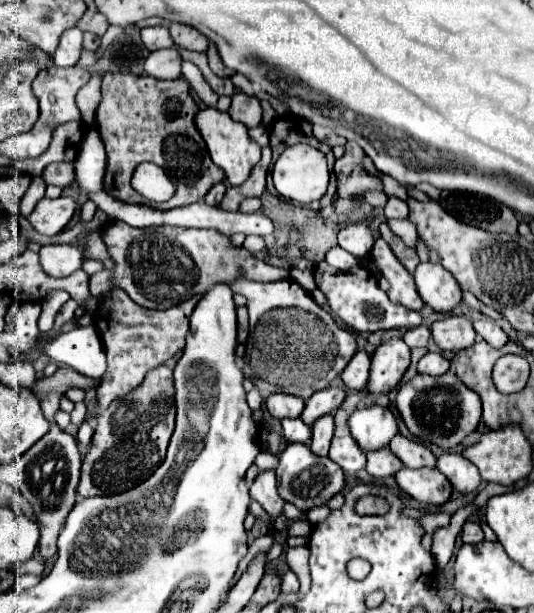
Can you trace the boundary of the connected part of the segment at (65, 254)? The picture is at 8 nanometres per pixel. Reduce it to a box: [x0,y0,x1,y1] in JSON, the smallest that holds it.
[40,245,82,277]

